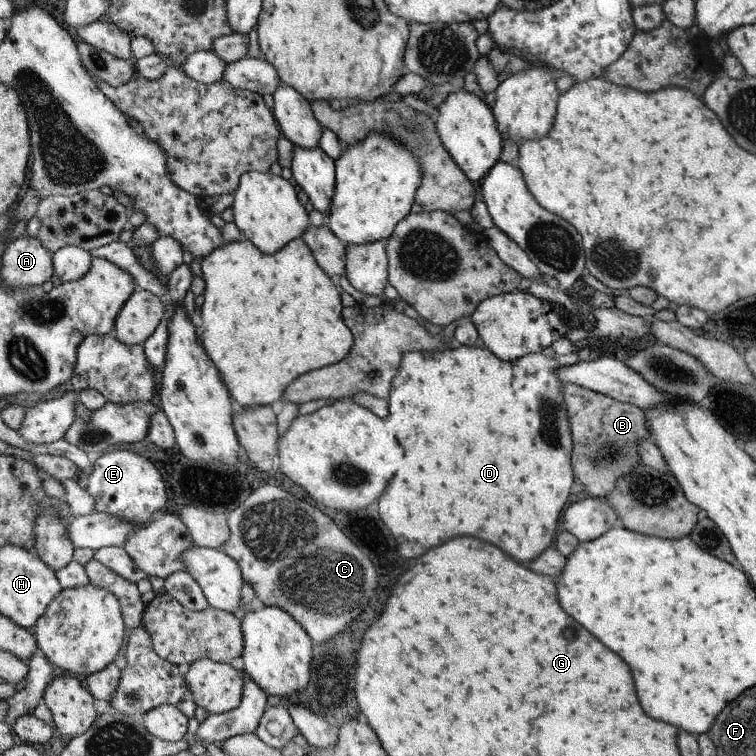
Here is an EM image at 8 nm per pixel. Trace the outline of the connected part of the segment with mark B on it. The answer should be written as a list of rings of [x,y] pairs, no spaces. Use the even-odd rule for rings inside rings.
[[[574,383],[563,384],[563,399],[572,426],[574,476],[592,497],[606,498],[618,479],[626,478],[642,463],[637,444],[650,438],[645,412]]]

